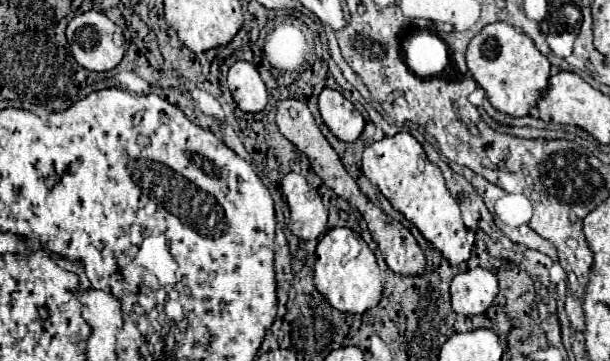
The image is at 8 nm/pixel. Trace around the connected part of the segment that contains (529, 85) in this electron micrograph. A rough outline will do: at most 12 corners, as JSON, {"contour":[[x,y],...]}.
{"contour":[[491,23],[467,47],[489,103],[525,117],[551,65],[531,37]]}

